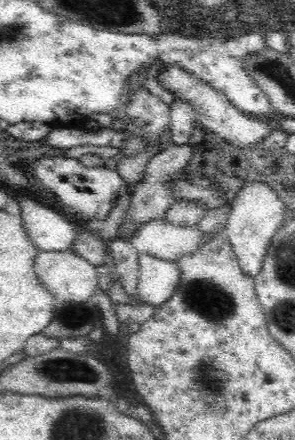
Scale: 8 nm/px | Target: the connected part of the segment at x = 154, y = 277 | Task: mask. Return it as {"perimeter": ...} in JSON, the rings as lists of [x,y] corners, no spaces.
{"perimeter":[[[139,254],[139,282],[135,302],[163,306],[175,294],[179,278],[179,263]]]}

